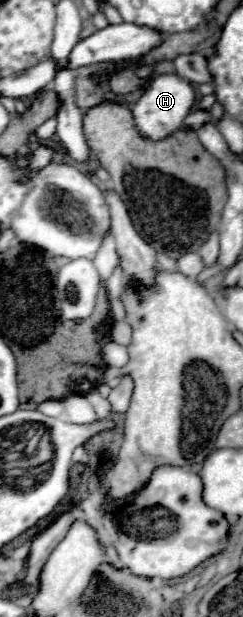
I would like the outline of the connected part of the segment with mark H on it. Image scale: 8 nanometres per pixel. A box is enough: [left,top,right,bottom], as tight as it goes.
[133,73,195,139]

